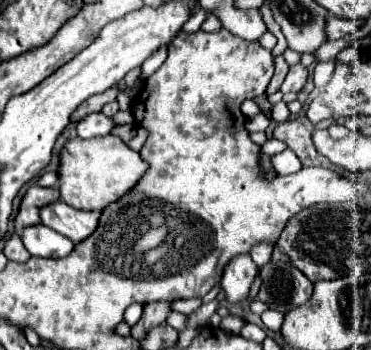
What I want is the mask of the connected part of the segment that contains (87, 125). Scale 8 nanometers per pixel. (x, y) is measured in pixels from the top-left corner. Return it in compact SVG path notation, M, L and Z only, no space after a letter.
M90 113L86 115L78 125L76 125L76 133L82 139L94 139L94 137L102 137L108 135L112 131L114 123L110 117L106 117L104 113Z

